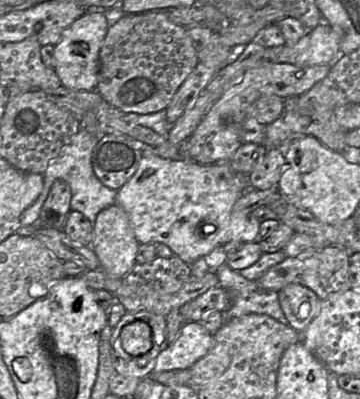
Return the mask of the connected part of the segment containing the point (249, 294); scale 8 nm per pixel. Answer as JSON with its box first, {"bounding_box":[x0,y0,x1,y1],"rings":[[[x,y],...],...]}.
{"bounding_box":[210,261,289,326],"rings":[[[215,261],[210,272],[217,275],[219,286],[233,294],[233,305],[226,311],[226,321],[230,318],[257,313],[269,315],[289,326],[289,321],[280,306],[277,292],[263,289],[258,281],[244,278],[238,271],[219,261]]]}

